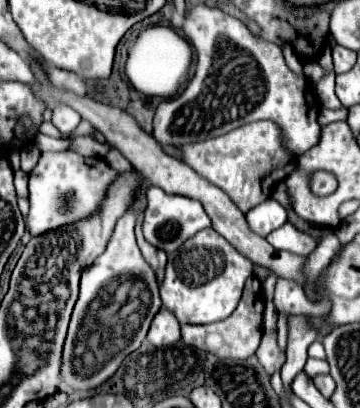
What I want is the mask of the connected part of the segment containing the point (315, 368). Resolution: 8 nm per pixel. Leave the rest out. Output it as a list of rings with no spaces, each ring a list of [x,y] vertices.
[[[308,358],[304,366],[304,371],[309,377],[313,378],[318,374],[329,373],[330,367],[326,360]]]

